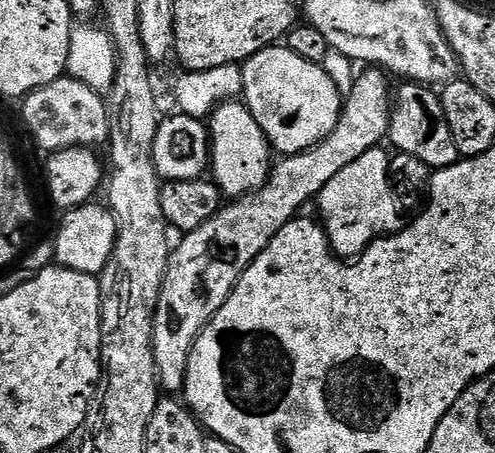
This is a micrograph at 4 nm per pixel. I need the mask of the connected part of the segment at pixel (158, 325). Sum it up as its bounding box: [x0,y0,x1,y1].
[152,69,391,393]

